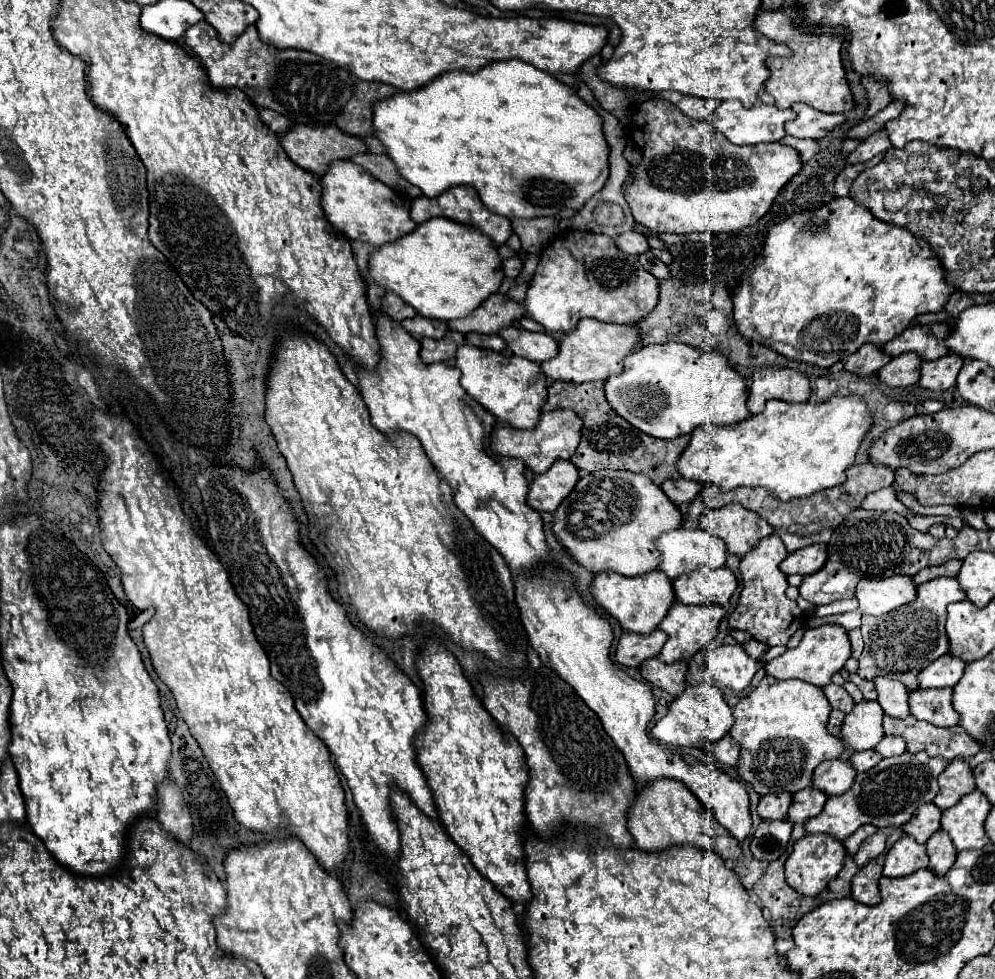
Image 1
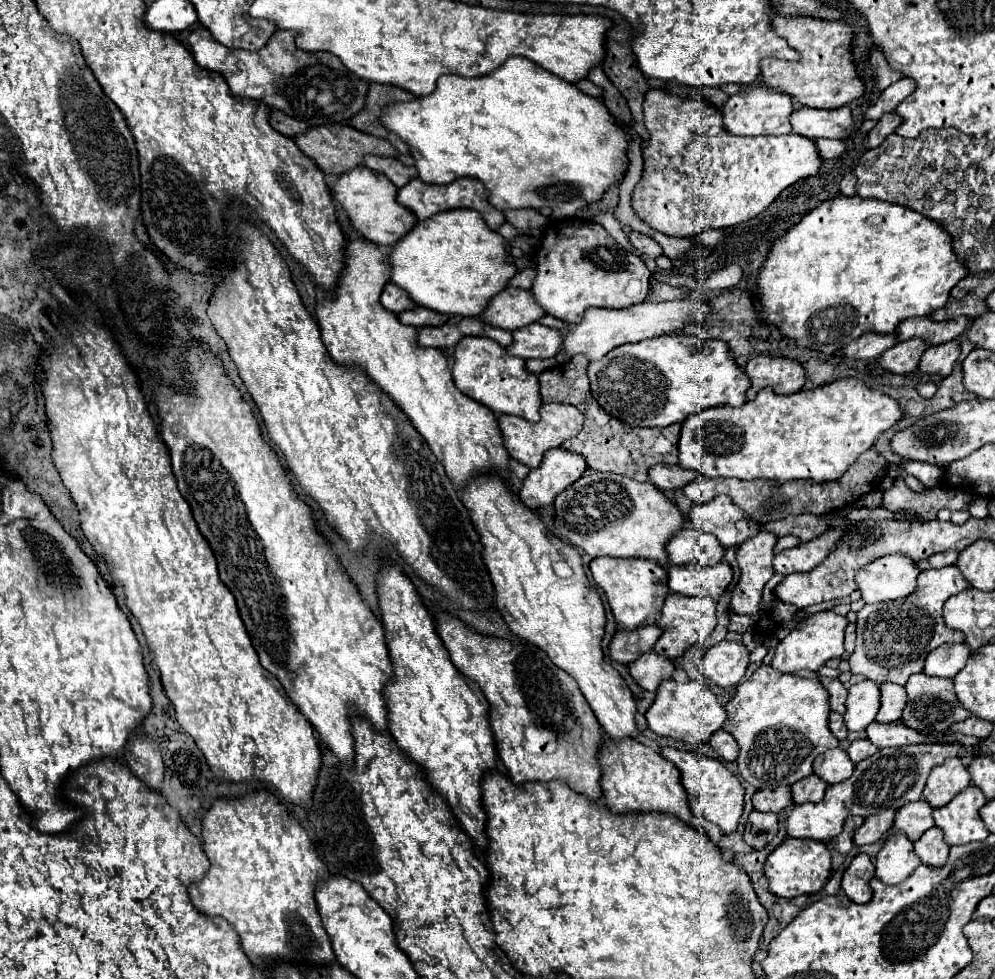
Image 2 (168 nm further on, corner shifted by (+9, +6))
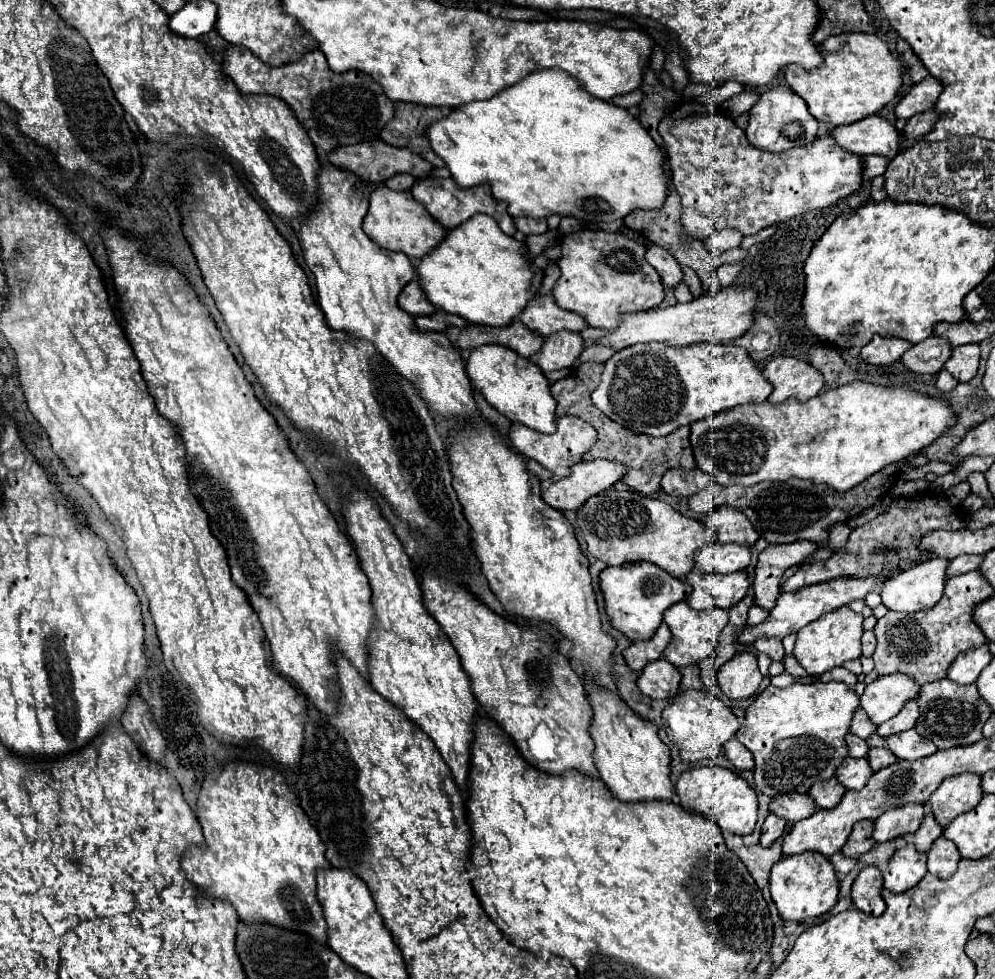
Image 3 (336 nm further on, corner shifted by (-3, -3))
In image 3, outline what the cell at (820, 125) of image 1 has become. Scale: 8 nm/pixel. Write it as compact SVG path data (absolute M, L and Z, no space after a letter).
M879 115L865 117L863 121L845 127L835 127L831 137L839 143L839 147L857 155L883 155L893 159L903 151L901 133Z

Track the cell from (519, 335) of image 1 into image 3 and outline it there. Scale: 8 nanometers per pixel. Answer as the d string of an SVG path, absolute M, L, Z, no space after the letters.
M559 331L545 337L545 343L537 355L531 357L535 365L543 371L555 369L571 369L577 357L583 351L583 339L579 333L573 331Z

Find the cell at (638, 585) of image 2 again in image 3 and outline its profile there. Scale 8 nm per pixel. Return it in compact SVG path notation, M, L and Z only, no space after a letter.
M625 563L619 567L605 567L599 579L611 625L631 641L653 637L663 621L663 611L677 601L685 601L689 595L689 585L685 581L671 577L653 563Z

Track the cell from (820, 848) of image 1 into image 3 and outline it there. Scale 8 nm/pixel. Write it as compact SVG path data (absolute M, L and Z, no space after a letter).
M805 851L799 855L783 857L777 865L773 865L771 877L769 877L769 891L771 891L773 903L777 905L779 917L783 921L805 923L833 909L833 905L837 903L837 895L839 895L839 881L827 857L815 851Z

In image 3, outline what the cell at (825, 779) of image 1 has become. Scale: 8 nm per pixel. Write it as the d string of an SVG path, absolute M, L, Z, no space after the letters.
M847 757L841 763L841 767L837 767L837 773L835 773L835 777L845 789L861 789L871 775L873 771L869 769L867 759L851 759L851 757Z

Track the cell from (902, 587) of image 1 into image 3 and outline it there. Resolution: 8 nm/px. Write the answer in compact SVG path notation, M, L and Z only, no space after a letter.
M933 557L891 577L881 589L883 605L887 609L903 613L931 609L943 597L947 565L947 559Z

